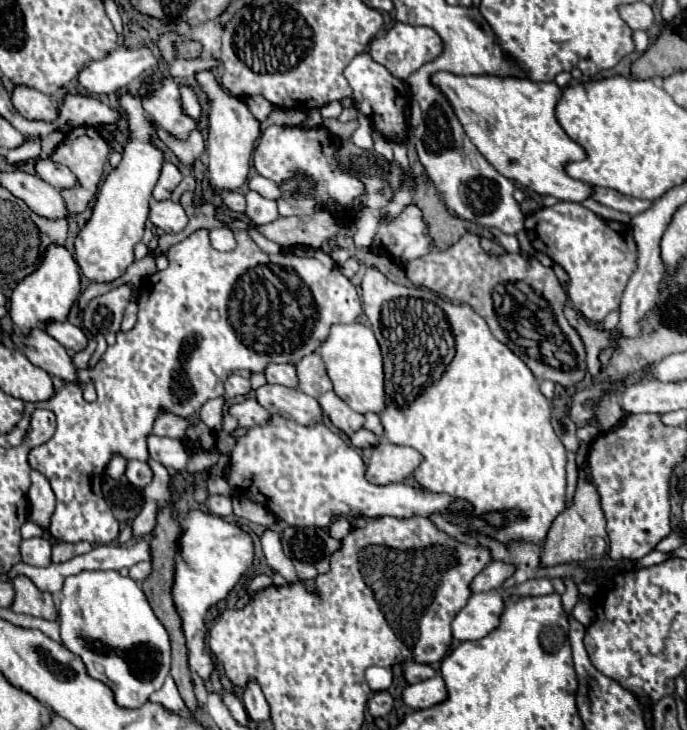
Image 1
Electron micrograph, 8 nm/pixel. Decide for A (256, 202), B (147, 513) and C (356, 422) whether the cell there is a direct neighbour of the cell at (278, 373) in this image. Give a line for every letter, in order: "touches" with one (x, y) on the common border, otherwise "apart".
A: apart
B: apart
C: apart

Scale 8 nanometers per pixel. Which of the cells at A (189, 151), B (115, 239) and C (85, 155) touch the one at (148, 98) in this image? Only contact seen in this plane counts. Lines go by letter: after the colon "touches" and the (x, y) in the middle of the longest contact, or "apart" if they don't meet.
A: touches (176, 136)
B: touches (143, 107)
C: apart

